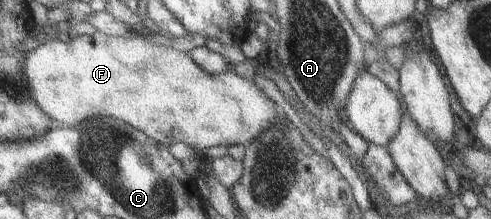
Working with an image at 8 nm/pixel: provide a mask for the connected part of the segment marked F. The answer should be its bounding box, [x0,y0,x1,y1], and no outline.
[21,31,288,153]

